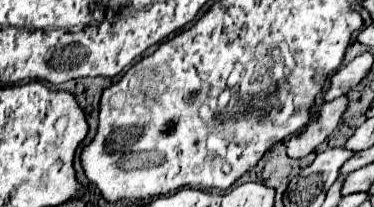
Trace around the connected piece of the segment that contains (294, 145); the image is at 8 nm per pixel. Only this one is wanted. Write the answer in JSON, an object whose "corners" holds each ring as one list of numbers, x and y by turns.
{"corners":[[339,96,331,102,325,102,319,108,319,114,311,120,311,124,307,124,307,128,297,132,287,142,287,154,291,158,305,158,309,152,313,152,339,126,341,116,345,114,347,106,349,106,347,96]]}

